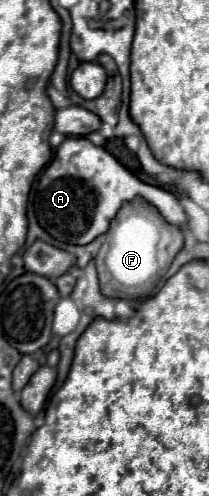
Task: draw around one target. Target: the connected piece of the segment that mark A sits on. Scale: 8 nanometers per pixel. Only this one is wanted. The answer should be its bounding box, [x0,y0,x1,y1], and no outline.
[36,137,188,245]

